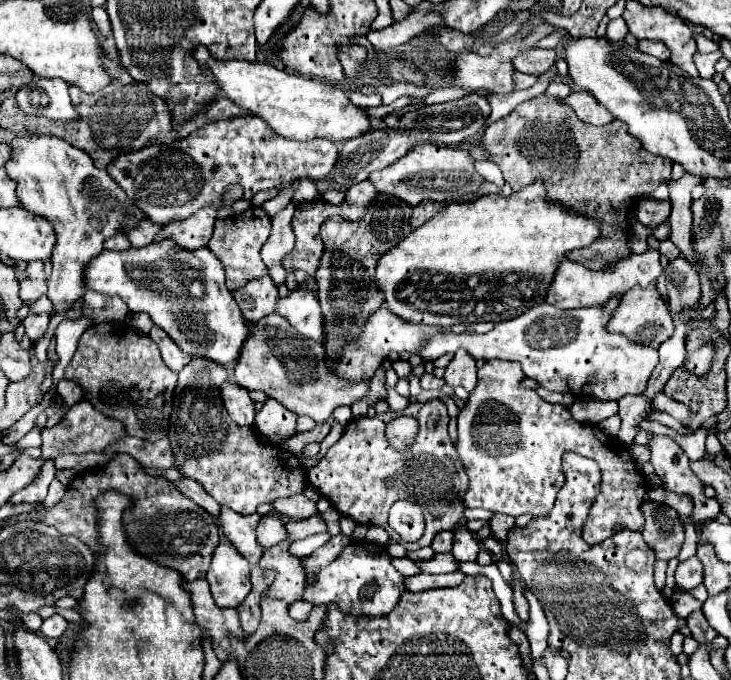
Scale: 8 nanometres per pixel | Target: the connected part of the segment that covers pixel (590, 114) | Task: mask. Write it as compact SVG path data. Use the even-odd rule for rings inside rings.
M575 89L567 99L563 99L563 103L573 107L577 117L585 123L605 127L613 121L611 113L607 113L607 109L603 109L603 105L599 105L599 101L595 101L595 97L591 97L591 93L587 91Z

